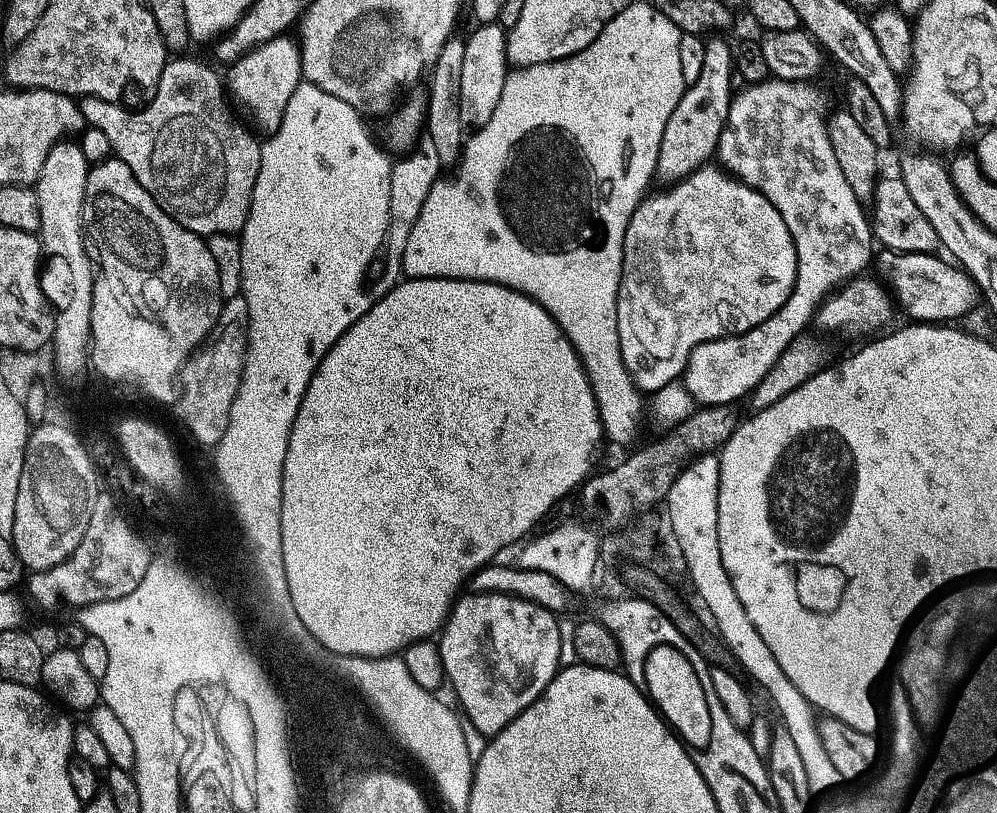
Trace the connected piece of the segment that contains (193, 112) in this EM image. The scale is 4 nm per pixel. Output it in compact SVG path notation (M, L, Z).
M192 66L185 72L172 71L165 71L163 83L155 89L156 104L141 112L131 112L123 103L111 104L87 98L79 101L80 109L91 127L106 134L115 159L130 166L134 178L155 198L158 206L166 210L166 214L173 216L186 230L202 237L235 237L243 233L252 209L254 186L262 166L261 141L234 119L221 73L219 76L200 66Z

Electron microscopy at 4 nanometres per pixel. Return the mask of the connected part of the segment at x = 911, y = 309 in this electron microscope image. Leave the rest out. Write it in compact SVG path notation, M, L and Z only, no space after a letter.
M887 250L881 253L878 256L881 272L879 275L894 293L895 303L904 307L906 315L916 319L913 321L937 326L960 322L956 320L962 319L975 306L976 300L978 301L978 289L971 276L955 263L947 259L939 260L939 255L927 256Z

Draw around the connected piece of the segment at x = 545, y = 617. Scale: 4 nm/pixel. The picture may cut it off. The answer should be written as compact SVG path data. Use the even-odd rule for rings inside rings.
M477 592L475 594L464 594L457 599L443 629L442 635L439 637L438 643L440 646L440 653L442 654L442 662L444 663L444 674L447 683L452 684L452 688L456 691L456 696L460 699L460 704L464 707L463 715L468 715L467 723L477 728L482 735L488 736L487 738L495 738L500 733L505 732L509 726L514 723L521 714L528 708L536 705L542 699L544 692L552 685L554 678L562 670L560 662L560 655L564 652L564 645L566 637L560 633L560 624L558 621L557 613L551 612L549 608L538 606L529 600L523 600L517 596L503 596L502 594L482 594Z

